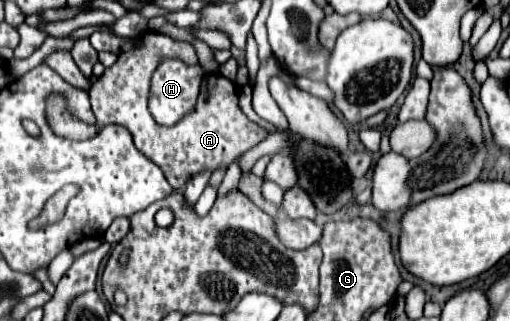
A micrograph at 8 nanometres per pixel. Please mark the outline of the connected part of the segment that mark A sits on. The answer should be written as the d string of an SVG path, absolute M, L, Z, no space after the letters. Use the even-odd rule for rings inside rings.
M146 32L146 36L142 36L140 48L122 52L118 60L110 68L106 68L104 74L90 86L90 102L96 116L96 124L88 125L80 118L72 116L66 108L64 96L50 94L46 102L46 118L50 128L58 136L86 140L96 136L106 124L122 124L132 132L136 148L162 168L162 172L174 188L184 188L184 184L202 170L214 172L222 166L228 168L234 162L234 158L242 156L246 150L250 150L268 136L264 128L250 122L248 116L240 110L236 86L218 72L206 76L196 110L192 114L182 118L182 122L178 122L172 128L158 126L152 114L148 112L148 92L150 76L156 70L158 62L165 57L180 59L186 64L198 64L196 51L190 43L176 41L157 32Z

